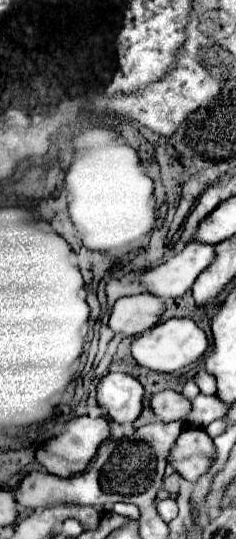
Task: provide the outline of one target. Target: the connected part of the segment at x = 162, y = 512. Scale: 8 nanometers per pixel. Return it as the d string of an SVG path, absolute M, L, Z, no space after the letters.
M165 499L157 503L157 513L165 523L171 523L177 517L177 503L173 499Z

